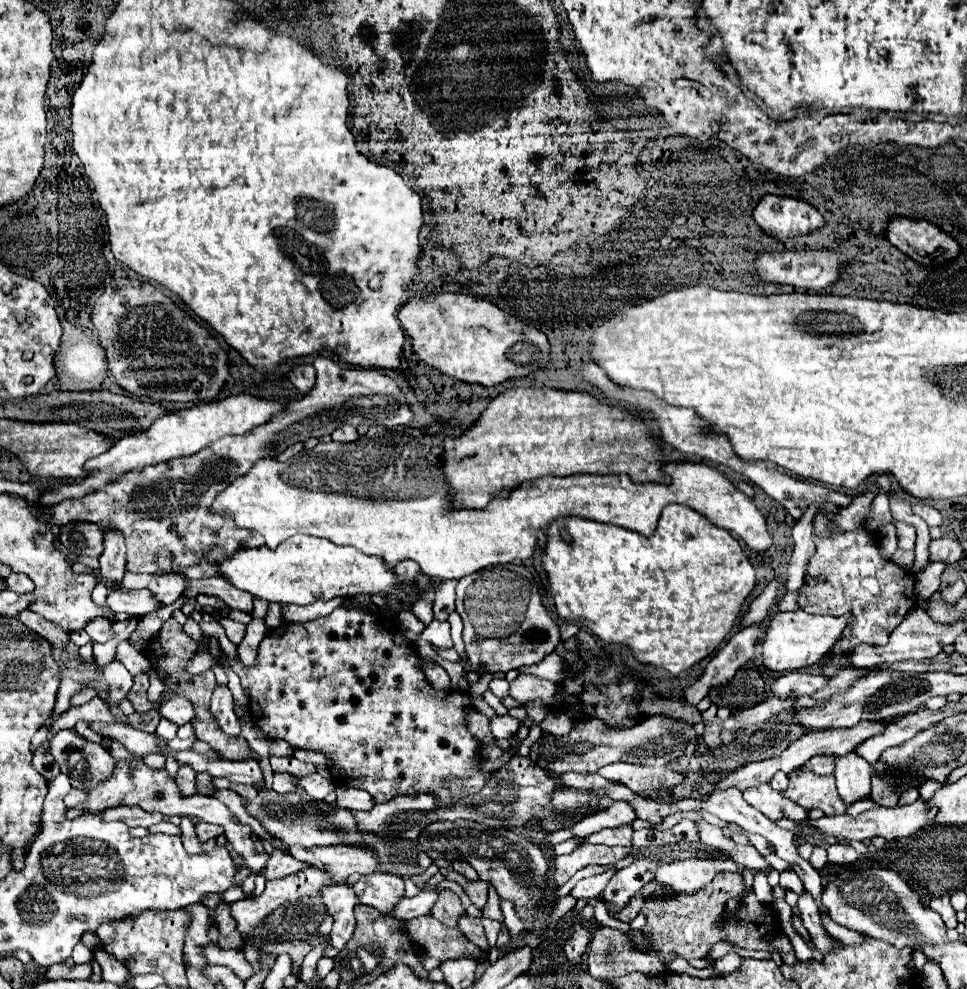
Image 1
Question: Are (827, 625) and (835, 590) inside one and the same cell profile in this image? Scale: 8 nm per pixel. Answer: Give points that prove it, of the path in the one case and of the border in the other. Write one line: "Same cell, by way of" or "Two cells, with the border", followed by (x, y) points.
Two cells, with the border (803, 610), (813, 615), (835, 617), (851, 615), (851, 622), (847, 625), (846, 629), (843, 629), (838, 642), (827, 653)

